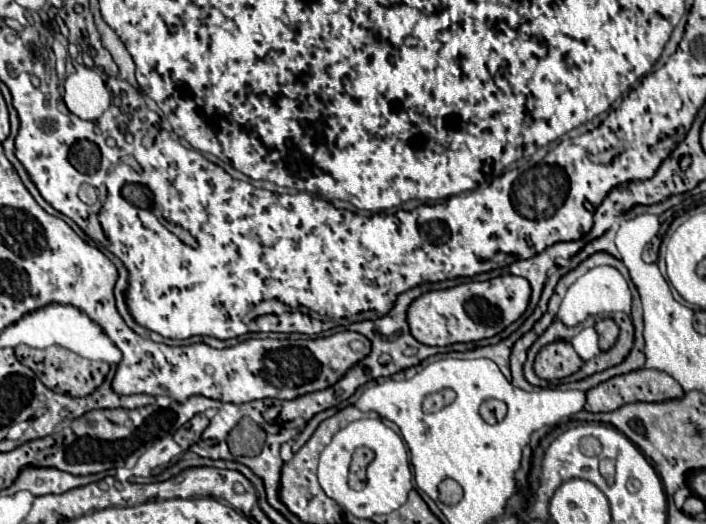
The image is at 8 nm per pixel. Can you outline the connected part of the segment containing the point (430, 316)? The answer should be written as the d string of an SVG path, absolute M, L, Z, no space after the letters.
M502 275L488 281L470 281L452 289L428 291L420 295L408 309L408 325L412 335L424 345L454 345L490 339L524 315L530 303L530 283L524 277Z

